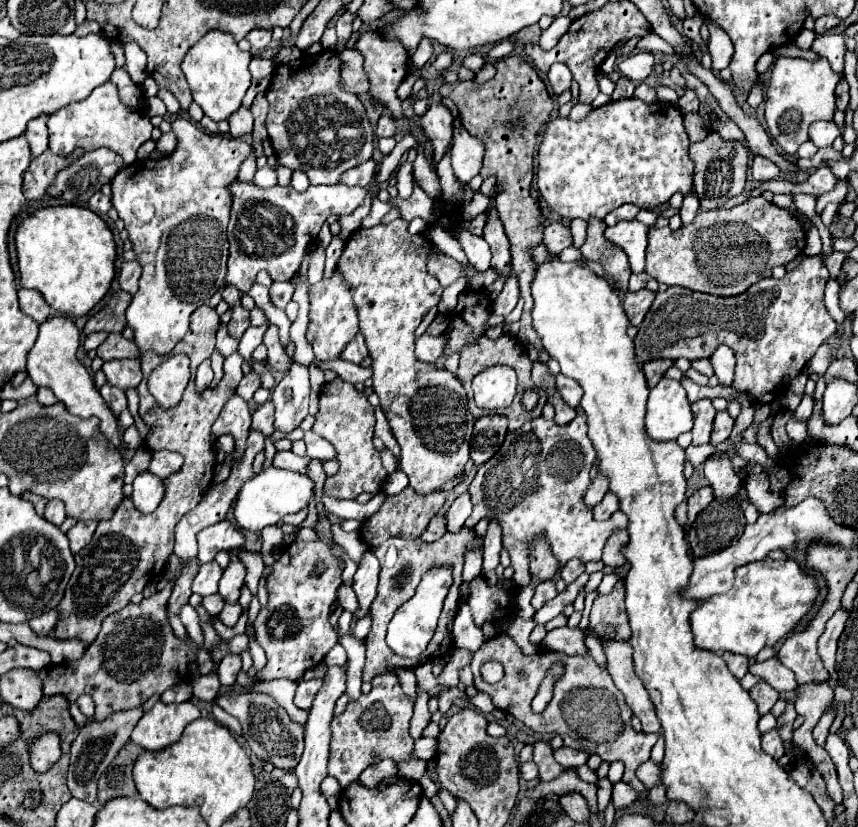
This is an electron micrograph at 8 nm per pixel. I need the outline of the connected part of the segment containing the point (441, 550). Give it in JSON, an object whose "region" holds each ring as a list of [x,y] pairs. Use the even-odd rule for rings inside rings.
{"region":[[[462,528],[460,532],[456,534],[450,534],[446,532],[440,540],[436,542],[424,542],[420,538],[414,538],[414,540],[404,540],[404,538],[390,538],[386,542],[382,542],[380,546],[372,548],[372,554],[380,560],[380,584],[378,584],[378,596],[376,600],[372,602],[372,628],[370,628],[370,634],[366,636],[364,644],[366,644],[366,664],[364,664],[364,670],[362,670],[362,682],[370,682],[376,674],[380,672],[386,672],[386,664],[392,664],[392,666],[400,666],[400,668],[416,668],[424,662],[428,662],[428,658],[432,658],[436,652],[438,652],[438,658],[448,654],[450,652],[450,642],[444,642],[448,632],[450,632],[450,626],[454,622],[454,616],[456,616],[456,610],[458,610],[458,586],[462,584],[462,566],[464,566],[464,550],[468,546],[468,542],[474,538],[474,530],[470,528]],[[436,564],[452,564],[454,568],[454,584],[450,588],[450,594],[448,594],[448,618],[440,618],[438,622],[438,630],[432,638],[432,644],[428,644],[428,648],[424,650],[424,654],[420,656],[420,660],[400,660],[400,656],[396,656],[384,642],[384,636],[386,636],[386,626],[388,622],[392,620],[394,612],[404,604],[408,602],[414,592],[416,592],[416,586],[420,582],[420,578],[424,576],[424,572],[428,572],[428,568],[434,568]]]}

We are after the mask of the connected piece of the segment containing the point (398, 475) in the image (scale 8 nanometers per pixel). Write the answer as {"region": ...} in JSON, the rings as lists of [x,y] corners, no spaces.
{"region":[[[401,470],[388,475],[385,480],[385,493],[387,495],[399,494],[409,484],[408,477]]]}

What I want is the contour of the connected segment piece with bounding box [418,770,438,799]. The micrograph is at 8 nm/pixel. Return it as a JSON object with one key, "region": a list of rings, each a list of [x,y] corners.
{"region":[[[426,770],[425,774],[422,778],[418,781],[418,783],[422,787],[422,794],[423,796],[430,799],[432,796],[438,793],[435,783],[431,780],[428,770]]]}

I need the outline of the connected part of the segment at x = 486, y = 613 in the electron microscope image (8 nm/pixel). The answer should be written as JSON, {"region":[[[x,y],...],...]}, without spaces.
{"region":[[[482,574],[470,580],[468,588],[470,588],[470,594],[466,602],[470,606],[476,626],[482,626],[484,622],[492,622],[494,618],[498,622],[502,616],[506,616],[512,610],[510,592],[490,586]]]}

